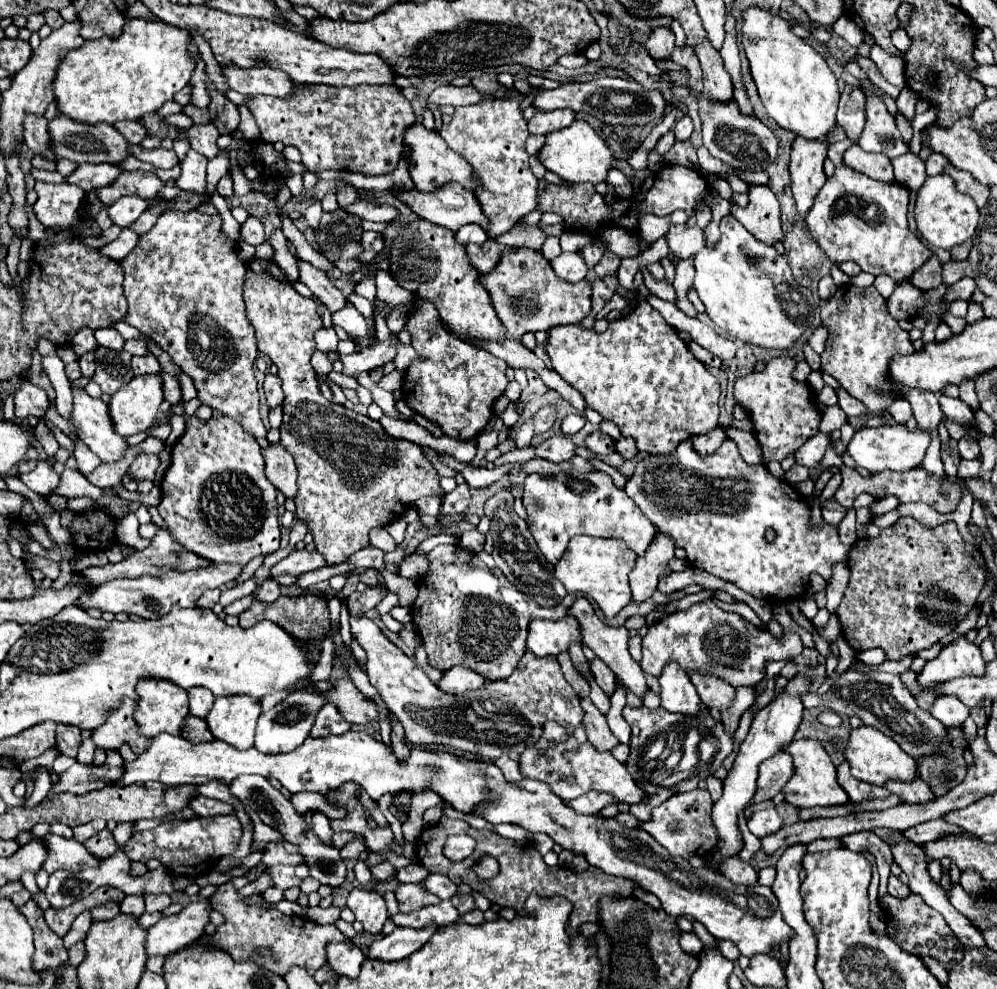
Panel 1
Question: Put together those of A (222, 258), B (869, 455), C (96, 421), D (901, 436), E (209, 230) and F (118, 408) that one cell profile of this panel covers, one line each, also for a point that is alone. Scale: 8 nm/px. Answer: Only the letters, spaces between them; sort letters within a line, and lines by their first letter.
A E
B D
C
F

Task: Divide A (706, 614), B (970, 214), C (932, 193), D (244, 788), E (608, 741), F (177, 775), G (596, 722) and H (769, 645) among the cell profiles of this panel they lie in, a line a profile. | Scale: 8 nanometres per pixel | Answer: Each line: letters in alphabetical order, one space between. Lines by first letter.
A H
B C
D
E G
F

